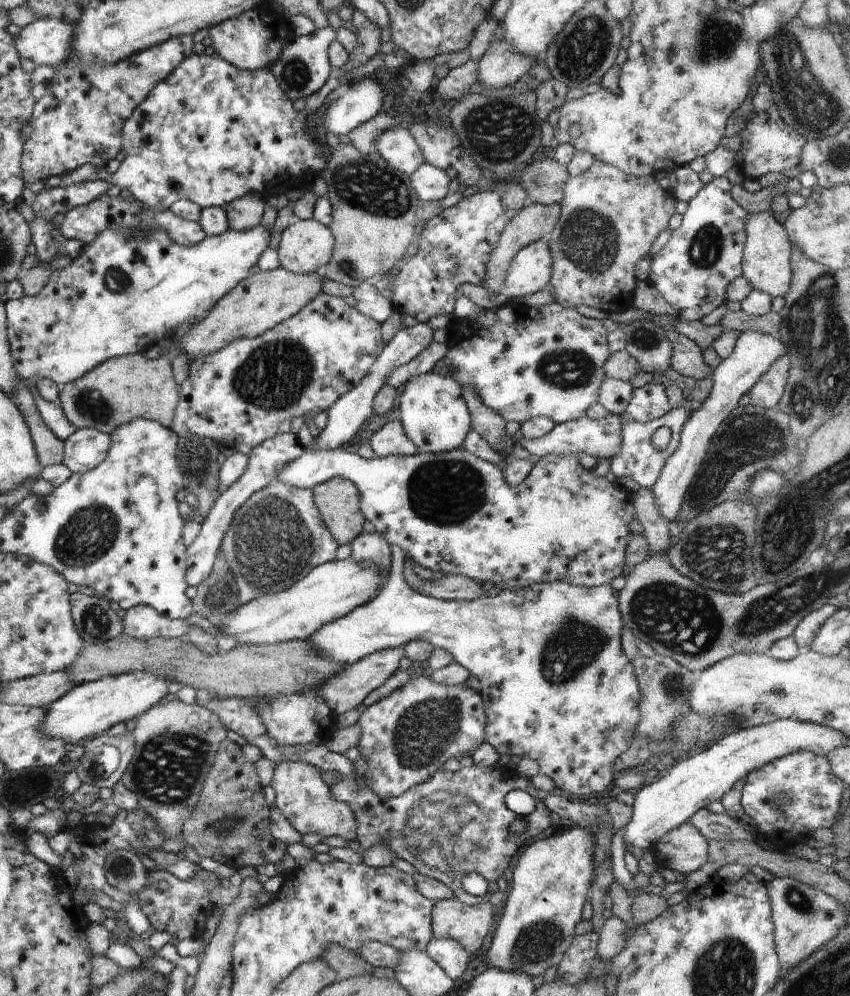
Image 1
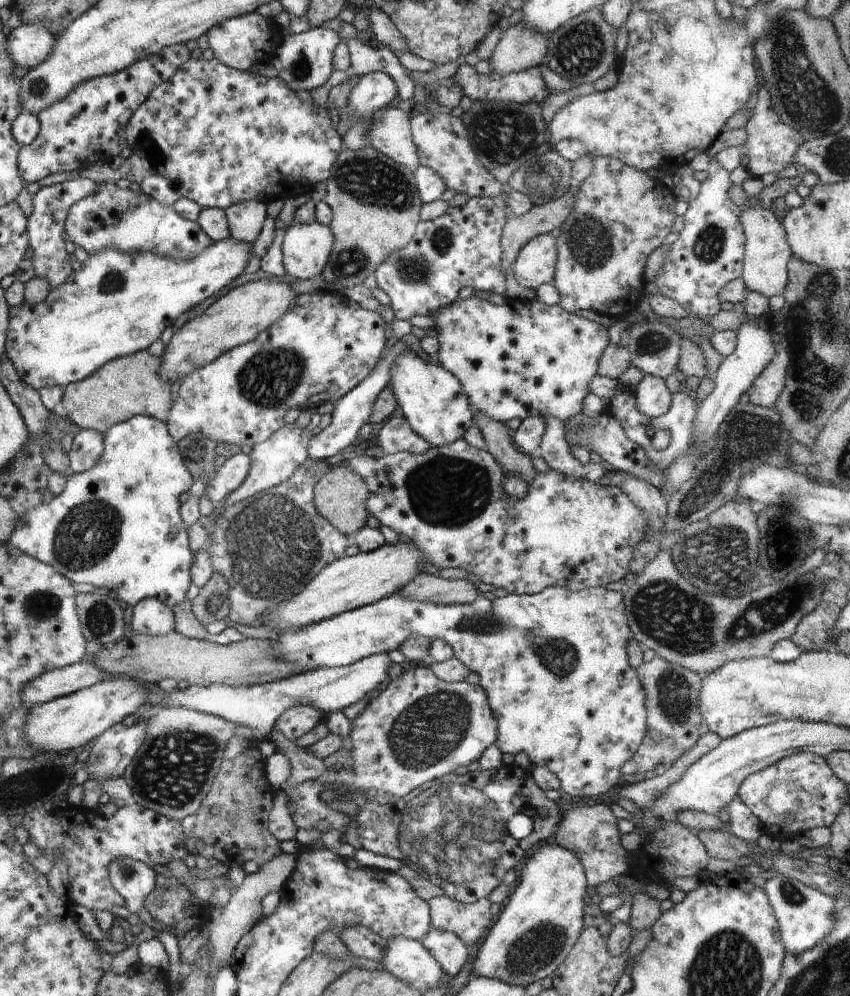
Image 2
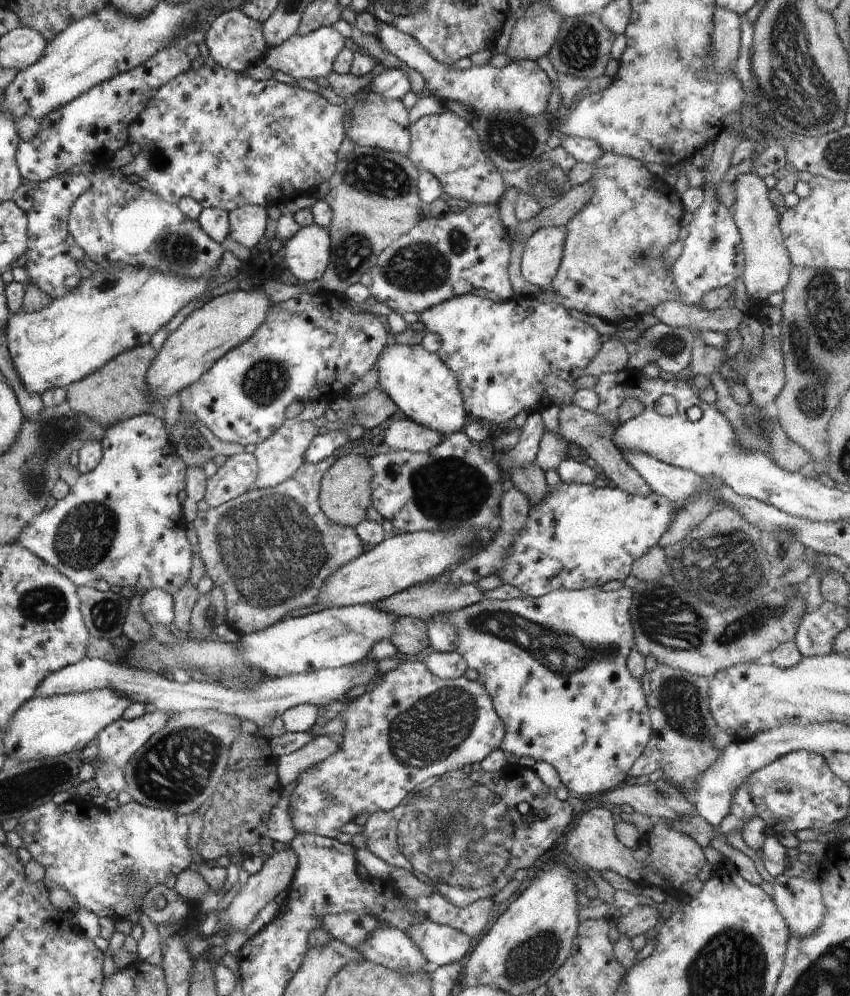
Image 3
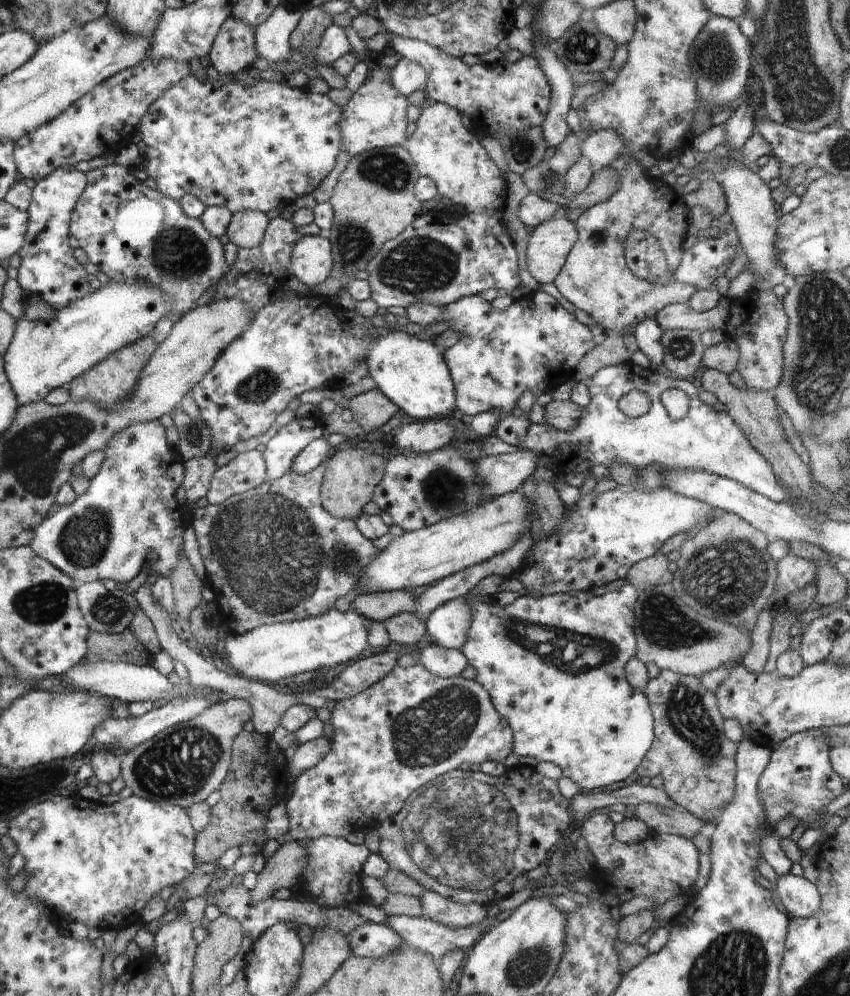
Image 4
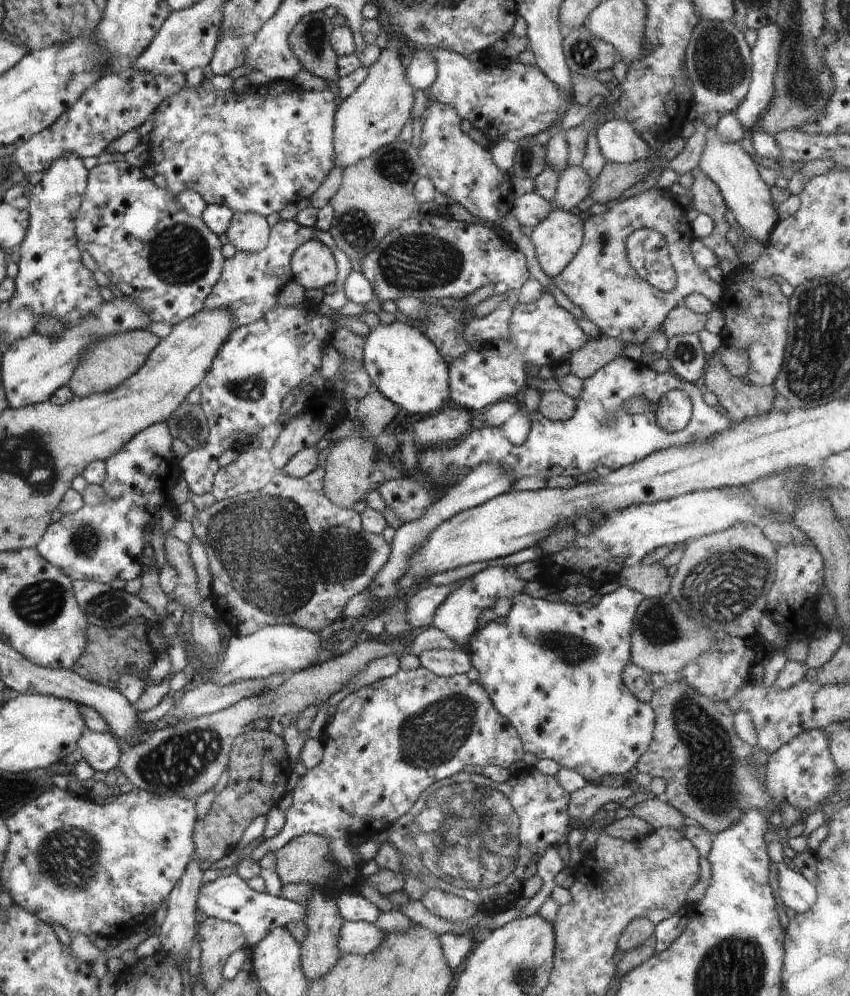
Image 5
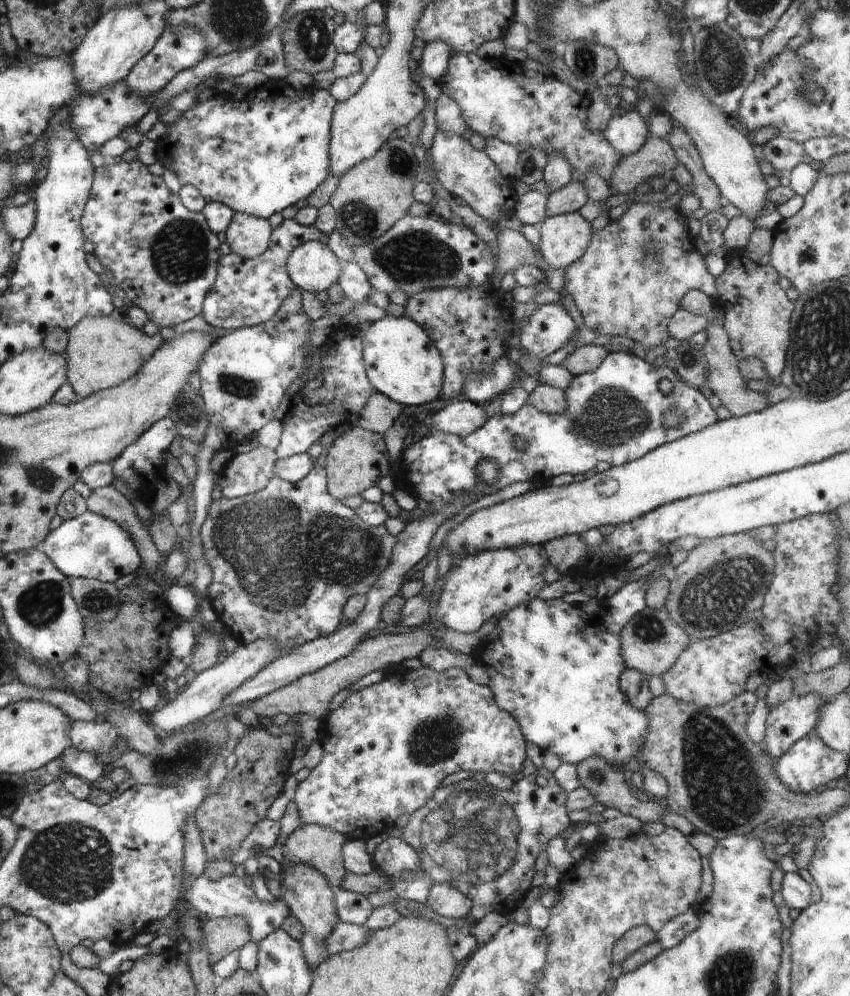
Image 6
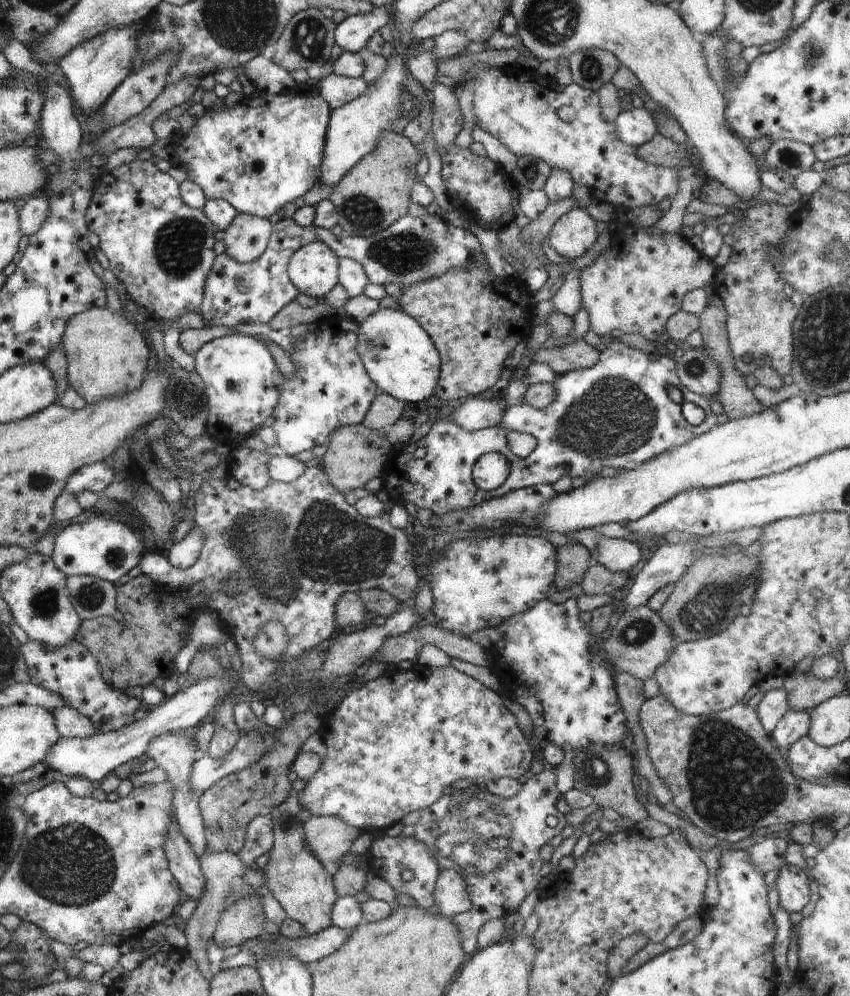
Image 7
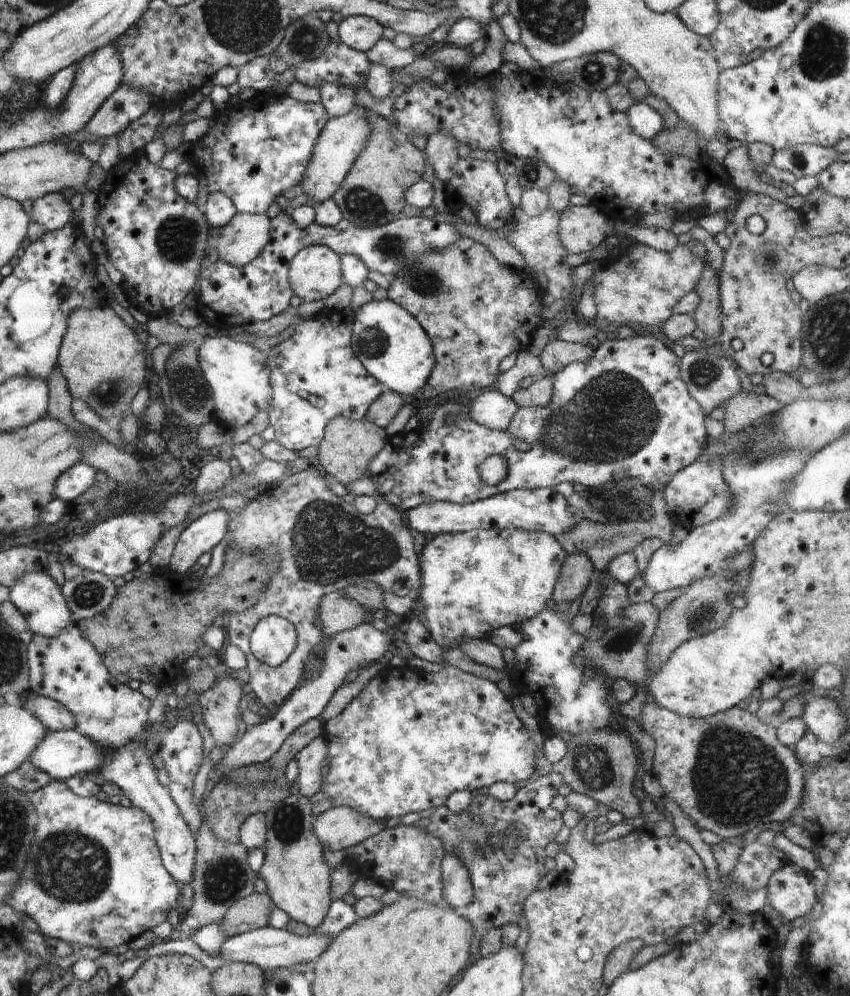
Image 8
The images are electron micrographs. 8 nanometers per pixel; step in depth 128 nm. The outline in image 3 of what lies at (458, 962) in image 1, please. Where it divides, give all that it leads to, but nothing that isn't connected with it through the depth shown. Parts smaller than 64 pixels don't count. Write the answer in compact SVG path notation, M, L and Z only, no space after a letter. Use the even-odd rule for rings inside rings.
M428 918L409 926L406 934L422 951L430 967L441 967L462 960L472 942L469 936L450 925L439 925Z

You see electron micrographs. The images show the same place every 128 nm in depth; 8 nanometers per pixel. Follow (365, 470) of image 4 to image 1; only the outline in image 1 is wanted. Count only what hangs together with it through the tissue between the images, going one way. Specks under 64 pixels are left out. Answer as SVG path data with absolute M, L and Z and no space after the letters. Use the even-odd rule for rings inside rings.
M332 477L318 483L312 492L324 524L339 546L350 544L364 530L365 521L356 485L348 479Z

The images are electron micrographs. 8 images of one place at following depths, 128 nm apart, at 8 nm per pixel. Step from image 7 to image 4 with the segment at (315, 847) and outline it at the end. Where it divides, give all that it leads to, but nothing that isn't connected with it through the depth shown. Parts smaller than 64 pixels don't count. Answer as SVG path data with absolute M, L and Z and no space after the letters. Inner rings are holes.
M281 841L280 848L258 874L257 885L249 891L251 903L272 895L278 888L291 889L301 882L307 854L299 841Z

